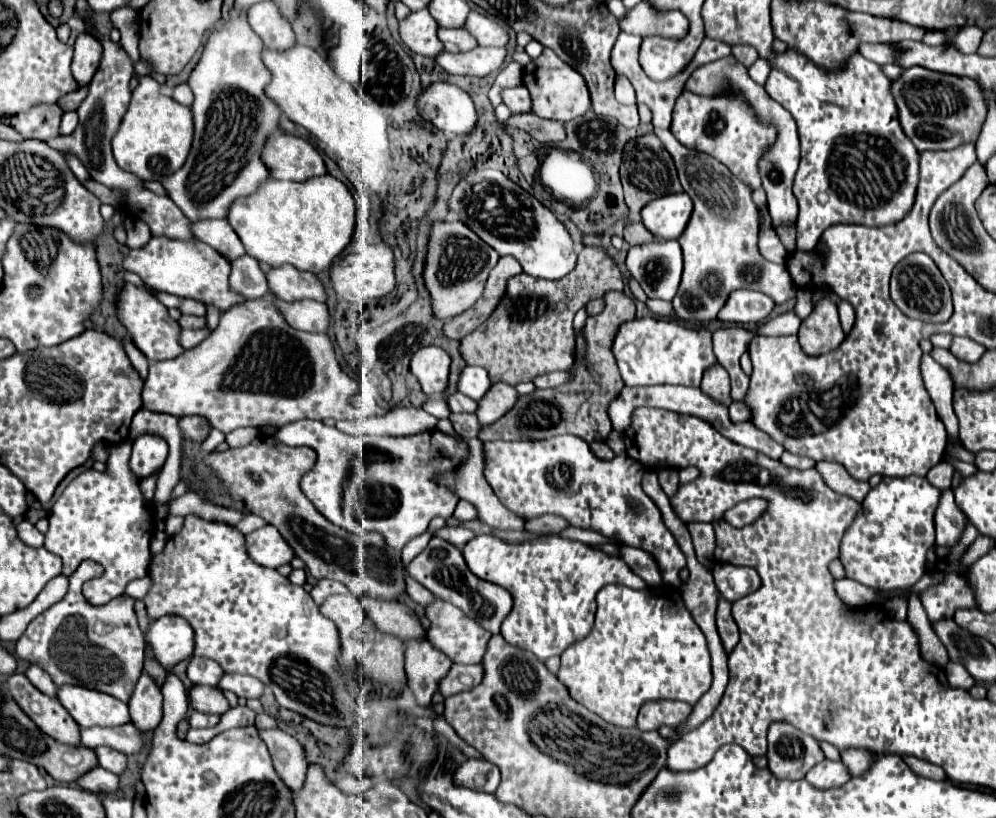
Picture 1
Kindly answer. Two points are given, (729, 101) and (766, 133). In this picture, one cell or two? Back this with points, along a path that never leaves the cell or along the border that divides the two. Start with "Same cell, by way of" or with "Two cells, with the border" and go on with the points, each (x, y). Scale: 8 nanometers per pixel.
Same cell, by way of (746, 121)

